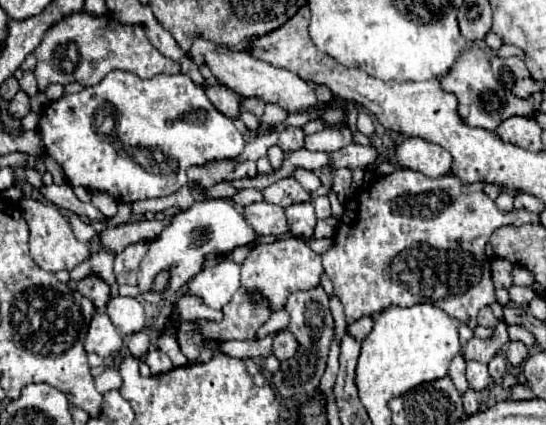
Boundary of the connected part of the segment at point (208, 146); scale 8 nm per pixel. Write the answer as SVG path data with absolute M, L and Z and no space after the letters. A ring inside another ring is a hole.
M112 70L100 84L96 86L88 86L84 88L82 92L78 94L64 94L60 100L54 100L48 104L48 108L44 110L42 118L40 118L40 126L38 126L38 134L44 142L44 148L46 152L56 160L60 162L64 174L66 174L66 180L70 186L84 186L92 192L108 192L112 198L120 200L120 202L136 202L136 200L144 200L144 198L162 198L162 196L170 196L174 194L176 190L180 190L182 186L188 184L188 168L192 166L204 166L212 160L234 160L240 156L240 152L244 150L244 136L240 134L240 130L234 126L234 122L230 118L226 118L224 114L220 114L212 104L210 100L206 98L204 90L200 86L196 86L186 74L176 74L176 76L168 76L168 74L158 74L154 78L148 78L148 80L142 80L130 72L124 72L124 70ZM138 152L146 152L146 166L140 164L136 160Z

